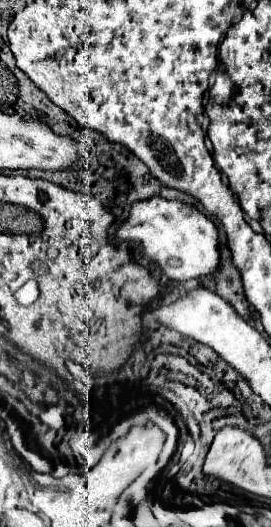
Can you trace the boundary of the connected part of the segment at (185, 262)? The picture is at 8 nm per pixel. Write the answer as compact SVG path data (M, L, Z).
M163 197L137 201L131 207L129 219L117 229L117 241L141 247L141 253L173 281L217 275L221 269L219 229L195 205L183 201L169 201Z

